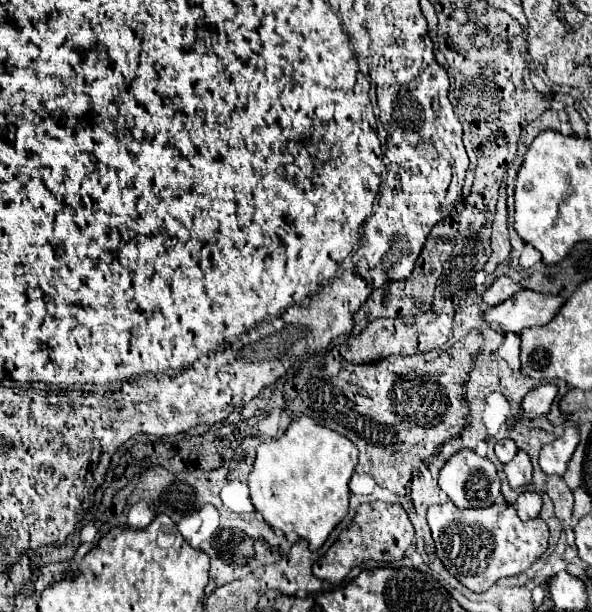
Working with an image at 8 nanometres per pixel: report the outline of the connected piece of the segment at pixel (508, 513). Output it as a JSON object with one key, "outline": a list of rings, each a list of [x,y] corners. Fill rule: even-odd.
{"outline":[[[452,501],[446,505],[432,505],[428,509],[428,525],[432,529],[432,539],[436,541],[436,553],[448,573],[474,593],[482,593],[502,577],[526,571],[548,547],[546,523],[540,517],[524,523],[514,505],[506,501],[494,503],[486,509],[458,509]],[[468,543],[474,543],[472,559],[464,559],[464,555],[456,553],[464,551]],[[477,553],[478,559],[475,559]]]}

